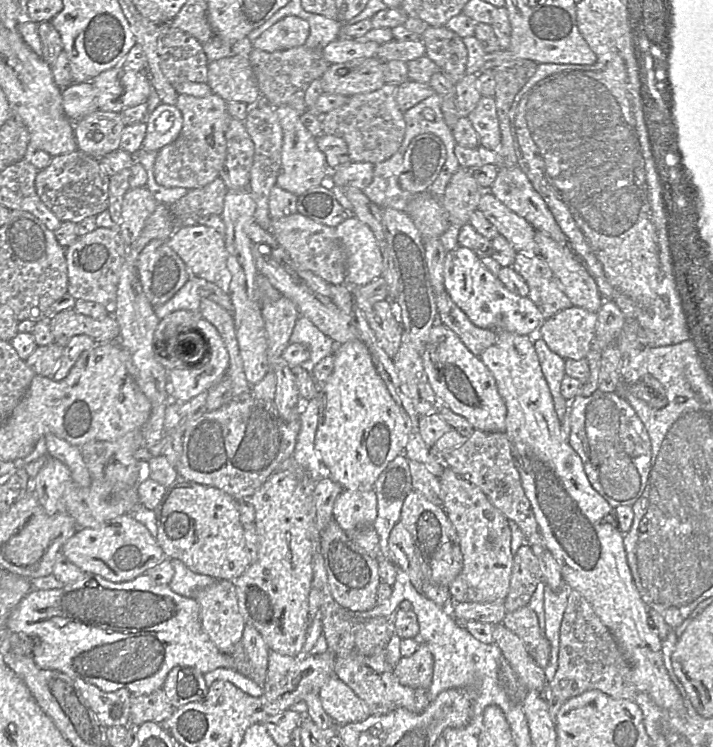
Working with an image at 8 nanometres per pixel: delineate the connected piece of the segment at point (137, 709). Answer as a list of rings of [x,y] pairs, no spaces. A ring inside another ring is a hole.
[[[162,687],[148,695],[132,695],[129,724],[140,726],[146,721],[161,724],[174,710]]]

